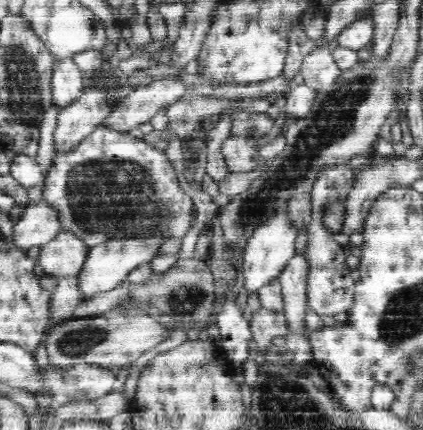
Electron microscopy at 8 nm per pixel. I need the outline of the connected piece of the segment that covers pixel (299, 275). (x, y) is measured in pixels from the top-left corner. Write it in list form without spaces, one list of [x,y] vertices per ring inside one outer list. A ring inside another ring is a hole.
[[[294,254],[285,265],[280,275],[281,292],[283,295],[283,311],[286,316],[288,329],[292,333],[307,333],[304,317],[306,307],[309,305],[306,289],[308,277],[308,260],[306,254]]]

